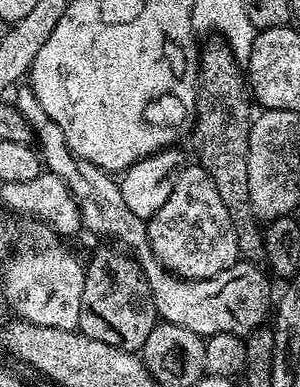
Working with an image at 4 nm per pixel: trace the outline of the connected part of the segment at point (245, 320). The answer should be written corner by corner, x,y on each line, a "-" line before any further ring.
19,85
17,90
16,107
23,114
24,120
33,127
36,149
45,169
58,176
70,190
82,214
82,225
87,231
90,229
92,233
99,234
102,240
113,240
129,251
142,269
161,321
180,324
203,336
220,332
245,336
271,317
272,278
261,265
239,260
232,264
232,268
211,278
180,278
162,266
158,257
150,251
150,241
146,235
147,223
130,211
128,204
124,204
124,196
120,192
118,182
110,179
113,177
96,164
83,162
78,155
70,153
64,140
64,132
60,132
60,124
53,122
48,112
40,108
40,100
36,100
29,85

